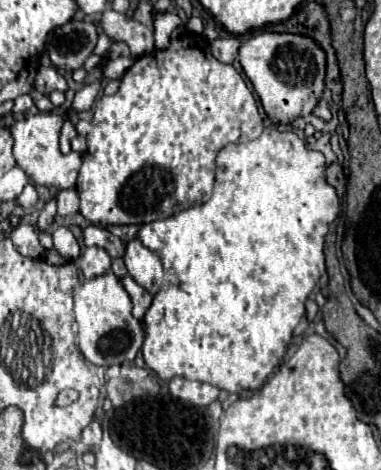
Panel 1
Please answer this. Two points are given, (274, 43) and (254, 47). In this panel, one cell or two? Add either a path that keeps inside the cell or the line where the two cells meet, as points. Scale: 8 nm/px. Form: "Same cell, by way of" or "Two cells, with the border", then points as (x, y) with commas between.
Same cell, by way of (263, 42)

